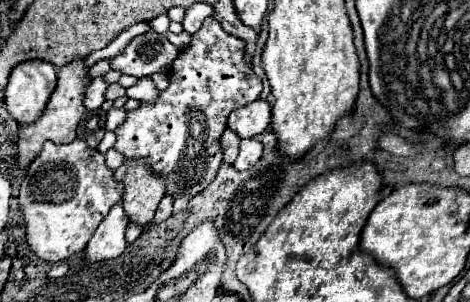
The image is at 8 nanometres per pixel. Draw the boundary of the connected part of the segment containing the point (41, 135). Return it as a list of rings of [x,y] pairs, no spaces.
[[[83,58],[77,60],[77,62],[71,62],[63,68],[59,68],[59,80],[57,80],[57,86],[41,114],[39,120],[31,122],[31,126],[21,126],[19,130],[19,154],[17,154],[17,160],[23,168],[27,168],[39,154],[39,150],[43,148],[43,144],[47,140],[55,142],[55,144],[69,144],[75,140],[75,128],[79,124],[79,118],[81,114],[85,112],[85,106],[83,106],[83,92],[85,88],[89,86],[91,80],[87,80],[85,76],[85,70],[87,66],[83,64]]]

